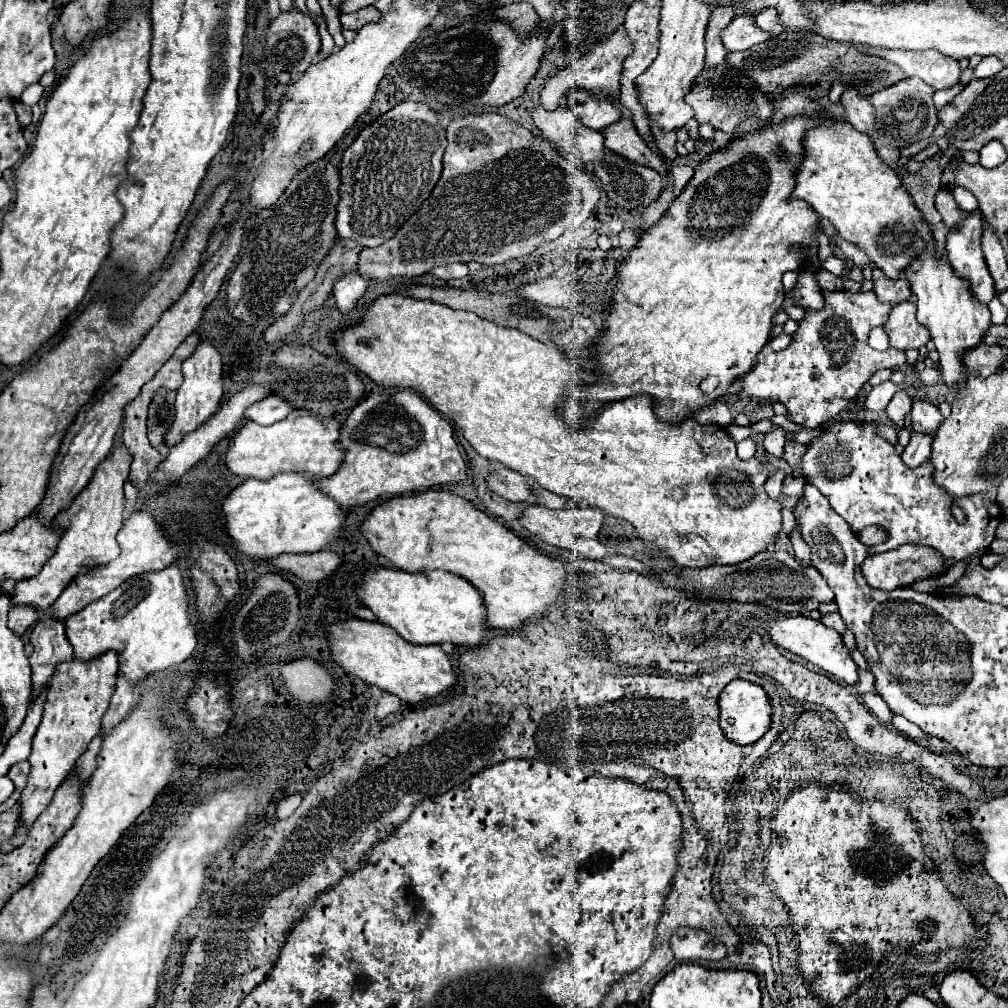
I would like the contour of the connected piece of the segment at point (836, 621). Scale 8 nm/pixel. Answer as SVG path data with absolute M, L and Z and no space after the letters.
M825 614L821 622L827 624L829 628L835 628L839 634L843 634L847 630L847 624L845 624L845 620L839 614Z

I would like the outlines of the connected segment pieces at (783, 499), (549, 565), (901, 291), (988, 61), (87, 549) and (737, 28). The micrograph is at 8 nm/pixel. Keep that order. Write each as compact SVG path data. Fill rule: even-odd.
M787 468L785 470L787 478L785 478L785 488L783 494L779 496L779 502L783 504L783 532L789 534L795 528L795 520L793 520L793 506L797 504L797 500L801 498L803 486L807 484L805 478L795 478L793 470Z
M427 490L417 492L413 496L397 496L379 504L361 524L361 532L379 556L391 560L399 570L405 572L445 570L467 578L485 600L489 626L501 630L515 630L531 620L541 618L547 612L547 608L559 600L559 594L565 592L567 582L573 578L561 560L553 560L537 552L523 538L515 536L505 524L485 514L483 510L475 508L465 498L445 490Z
M873 268L873 292L877 294L879 302L887 302L893 306L911 300L911 288L907 280L887 280L879 268Z
M985 56L985 58L979 62L979 66L975 68L975 78L995 76L1003 66L1005 66L1005 64L1003 64L999 58L995 58L995 56Z
M121 442L111 450L111 454L95 468L91 482L73 498L71 506L61 510L55 518L55 528L63 530L63 536L57 544L55 554L43 564L41 572L33 578L19 580L13 592L13 604L35 604L39 610L47 610L53 600L63 592L63 588L83 570L107 564L115 556L119 556L119 546L115 536L123 526L123 486L129 478L133 454Z
M735 16L733 22L721 32L721 40L729 52L747 50L755 44L767 42L771 38L769 32L763 32L751 16Z

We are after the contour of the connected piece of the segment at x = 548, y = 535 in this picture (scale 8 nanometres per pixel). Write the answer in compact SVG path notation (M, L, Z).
M535 504L535 506L529 506L519 520L529 532L537 534L541 540L545 540L551 546L575 550L589 560L601 560L609 552L609 546L603 544L603 540L599 538L605 516L607 514L599 508L583 508L581 506L581 508L573 508L573 510L549 510L545 506Z

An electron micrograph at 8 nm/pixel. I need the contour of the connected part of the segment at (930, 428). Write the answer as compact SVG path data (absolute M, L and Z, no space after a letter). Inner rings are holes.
M917 398L913 400L911 418L913 418L913 430L921 432L921 434L935 434L939 424L943 424L943 420L945 420L937 406L933 406L931 402L925 402L925 400L917 400Z

